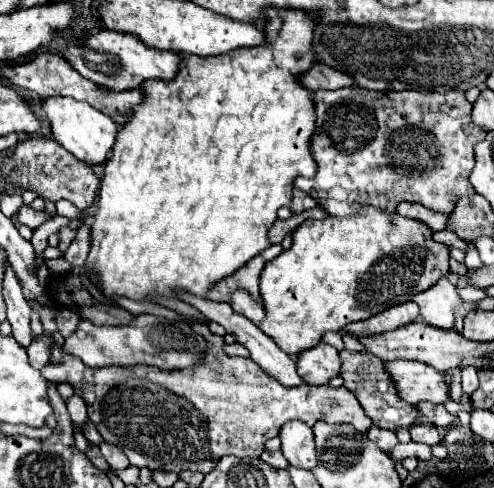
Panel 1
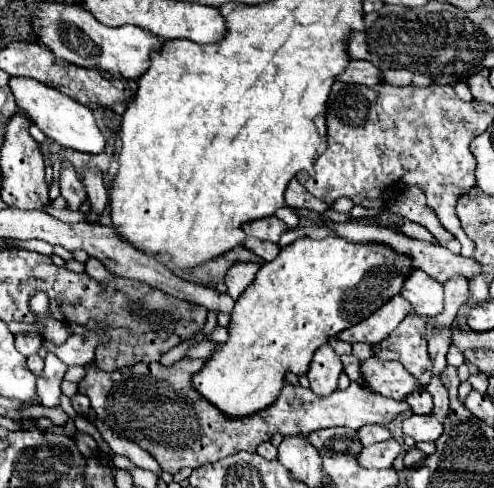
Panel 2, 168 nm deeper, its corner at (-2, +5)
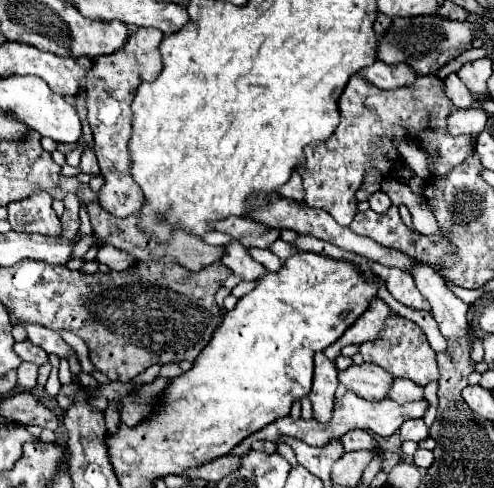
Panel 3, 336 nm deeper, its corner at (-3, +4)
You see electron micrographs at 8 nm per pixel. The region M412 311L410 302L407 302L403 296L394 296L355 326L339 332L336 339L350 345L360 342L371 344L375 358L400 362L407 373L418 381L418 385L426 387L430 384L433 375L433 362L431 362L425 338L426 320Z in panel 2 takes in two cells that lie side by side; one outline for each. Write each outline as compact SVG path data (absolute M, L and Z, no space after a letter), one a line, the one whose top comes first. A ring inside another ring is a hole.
M394 296L387 300L380 309L361 320L361 322L358 322L355 326L339 332L336 339L350 345L360 342L371 345L379 344L412 311L410 302L407 302L403 296Z
M411 312L385 340L372 345L375 358L400 362L407 373L418 381L418 385L423 387L430 384L433 375L425 327L426 320Z

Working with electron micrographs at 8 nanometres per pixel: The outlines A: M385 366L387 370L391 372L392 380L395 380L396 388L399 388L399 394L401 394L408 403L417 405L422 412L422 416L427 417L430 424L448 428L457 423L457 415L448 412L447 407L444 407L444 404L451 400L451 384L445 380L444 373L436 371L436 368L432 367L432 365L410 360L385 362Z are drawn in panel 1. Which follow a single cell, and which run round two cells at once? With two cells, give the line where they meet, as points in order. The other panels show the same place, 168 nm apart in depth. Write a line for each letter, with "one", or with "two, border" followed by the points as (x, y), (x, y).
A: two, border (416, 404), (423, 401), (443, 404)

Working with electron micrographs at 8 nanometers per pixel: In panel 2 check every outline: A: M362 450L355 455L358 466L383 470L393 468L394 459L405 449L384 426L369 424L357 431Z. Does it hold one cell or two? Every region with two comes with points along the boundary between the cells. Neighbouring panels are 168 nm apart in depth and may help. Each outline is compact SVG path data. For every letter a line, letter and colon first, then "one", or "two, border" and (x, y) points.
A: two, border (391, 439), (388, 438), (363, 447)

